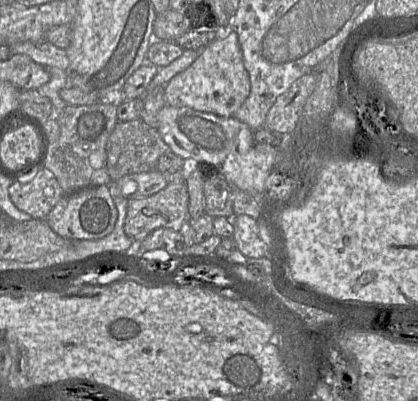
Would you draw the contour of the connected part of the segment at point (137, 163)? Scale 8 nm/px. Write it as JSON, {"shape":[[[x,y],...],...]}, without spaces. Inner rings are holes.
{"shape":[[[141,119],[127,122],[118,121],[106,143],[105,168],[111,181],[132,174],[150,172],[156,170],[158,159],[168,151],[170,149],[158,130],[147,125]]]}

